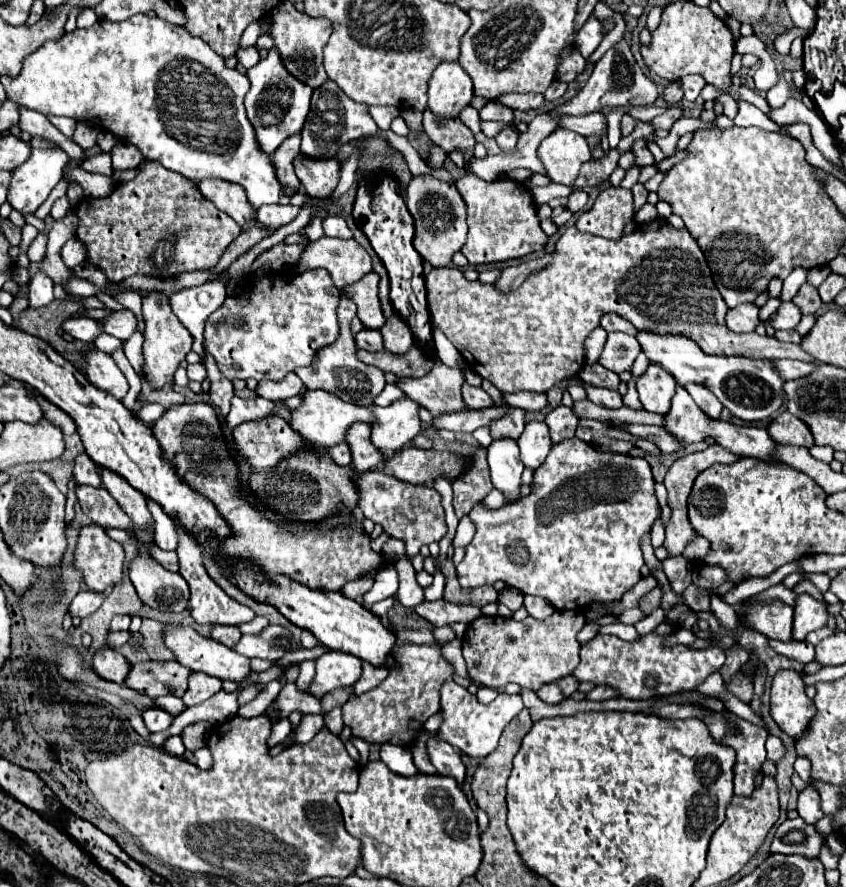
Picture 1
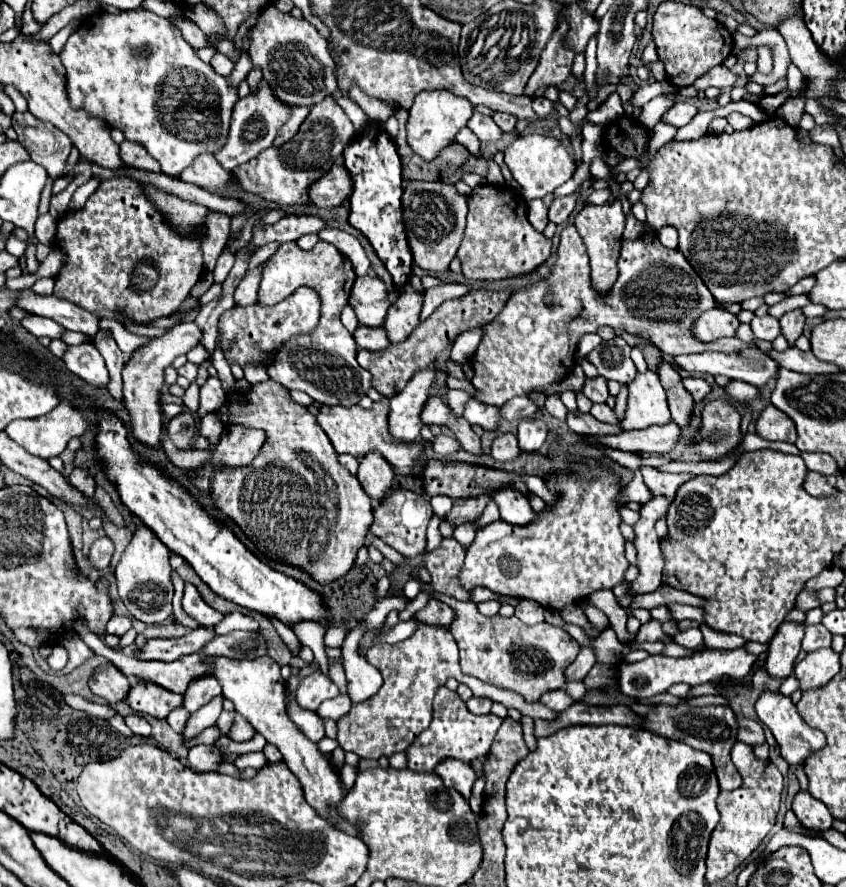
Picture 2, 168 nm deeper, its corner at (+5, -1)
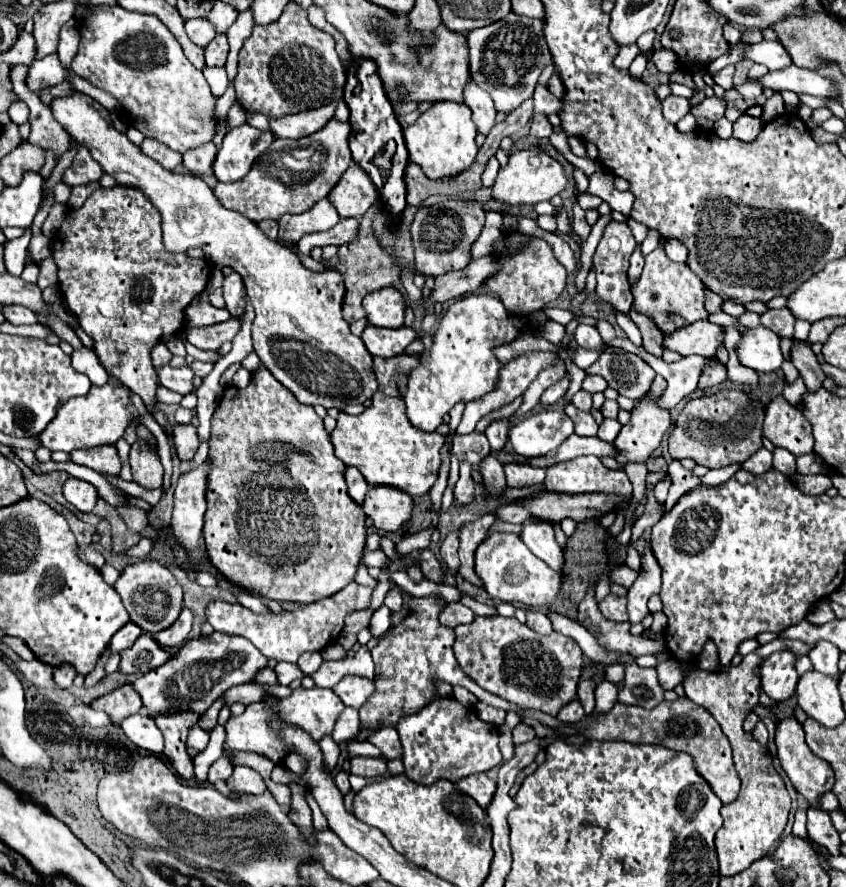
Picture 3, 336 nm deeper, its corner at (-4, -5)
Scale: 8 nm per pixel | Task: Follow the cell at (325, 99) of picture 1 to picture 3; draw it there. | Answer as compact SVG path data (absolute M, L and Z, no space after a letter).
M331 118L327 126L323 126L319 132L297 142L281 142L277 138L271 144L271 150L263 152L253 162L249 174L243 180L231 184L219 182L213 192L225 208L239 212L253 222L261 222L265 218L277 220L281 214L287 212L289 214L307 212L311 206L315 206L315 202L319 202L331 192L331 188L349 168L351 164L349 134L351 134L349 122L339 122L337 118Z

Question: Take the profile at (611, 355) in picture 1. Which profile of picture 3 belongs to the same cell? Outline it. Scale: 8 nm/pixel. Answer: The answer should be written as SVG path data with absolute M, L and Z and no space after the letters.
M621 348L603 350L585 372L603 376L611 388L633 400L639 400L655 378L655 370L645 360Z

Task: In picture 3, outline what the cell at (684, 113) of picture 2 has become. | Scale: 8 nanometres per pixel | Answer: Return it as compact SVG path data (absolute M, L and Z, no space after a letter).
M711 96L711 98L705 98L701 104L693 106L691 108L691 114L699 120L711 120L711 122L717 122L719 118L723 118L725 114L725 100L717 98L717 96Z

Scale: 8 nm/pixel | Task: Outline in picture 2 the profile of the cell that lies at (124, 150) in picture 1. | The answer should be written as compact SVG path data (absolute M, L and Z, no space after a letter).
M124 140L120 144L120 154L128 166L134 166L140 170L150 170L150 172L160 172L160 164L154 162L154 158L148 154L148 150L144 146L140 146L138 142Z

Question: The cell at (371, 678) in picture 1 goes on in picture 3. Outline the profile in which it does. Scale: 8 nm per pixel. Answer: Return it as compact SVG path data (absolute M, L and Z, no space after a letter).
M345 676L337 686L333 686L333 692L343 700L343 704L361 708L375 692L375 682L363 676Z

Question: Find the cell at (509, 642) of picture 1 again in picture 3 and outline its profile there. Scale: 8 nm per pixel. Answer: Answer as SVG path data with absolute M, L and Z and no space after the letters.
M475 616L471 624L455 626L455 656L481 688L515 702L523 708L535 708L557 716L565 702L575 700L577 682L583 670L583 652L569 636L551 632L549 636L535 634L517 618L505 616Z

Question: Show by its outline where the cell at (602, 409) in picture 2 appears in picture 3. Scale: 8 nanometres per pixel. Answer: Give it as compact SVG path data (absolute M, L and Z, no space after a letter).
M605 418L605 420L603 420L603 424L599 426L599 432L597 432L597 436L599 436L601 440L605 440L605 442L613 442L613 440L617 438L619 430L621 430L621 422L619 422L619 420Z

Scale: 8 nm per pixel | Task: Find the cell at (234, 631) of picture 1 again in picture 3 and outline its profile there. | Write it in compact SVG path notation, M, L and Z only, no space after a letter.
M141 634L137 642L121 652L121 664L119 670L125 674L147 674L159 666L163 666L169 658L173 658L173 652L159 646L159 642L153 640L151 634Z

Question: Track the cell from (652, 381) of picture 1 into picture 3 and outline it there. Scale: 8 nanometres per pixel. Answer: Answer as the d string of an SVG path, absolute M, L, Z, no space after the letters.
M655 376L655 380L653 380L653 384L651 384L651 390L639 400L639 404L631 410L631 420L629 420L629 424L625 424L623 428L621 428L621 432L619 432L619 436L615 438L615 446L621 450L621 456L617 456L617 462L621 462L621 464L625 464L625 462L645 462L651 454L653 454L653 450L661 444L661 440L663 440L663 436L671 430L671 424L673 424L673 420L671 420L671 412L669 410L663 410L661 406L659 406L659 398L663 396L663 390L667 388L667 382L665 382L665 378L663 376Z

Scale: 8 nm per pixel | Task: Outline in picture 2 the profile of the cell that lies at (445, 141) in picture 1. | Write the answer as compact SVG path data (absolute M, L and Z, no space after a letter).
M478 186L474 188L474 194L468 198L468 224L464 232L462 246L458 250L458 258L462 262L462 274L468 280L504 280L504 278L516 278L534 272L540 264L544 264L552 254L552 242L536 232L528 218L526 218L526 200L516 194L510 188L502 186Z

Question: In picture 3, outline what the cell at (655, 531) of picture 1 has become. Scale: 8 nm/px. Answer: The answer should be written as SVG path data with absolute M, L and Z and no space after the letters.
M507 462L505 476L509 486L535 486L541 484L545 478L547 468L527 466L527 462Z

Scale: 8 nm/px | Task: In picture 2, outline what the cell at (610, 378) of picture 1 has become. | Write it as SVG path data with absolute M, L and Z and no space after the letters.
M600 376L594 378L594 380L586 378L584 394L586 394L592 402L606 402L606 398L610 396L610 394L608 394L608 388L606 388L606 380L602 380Z

